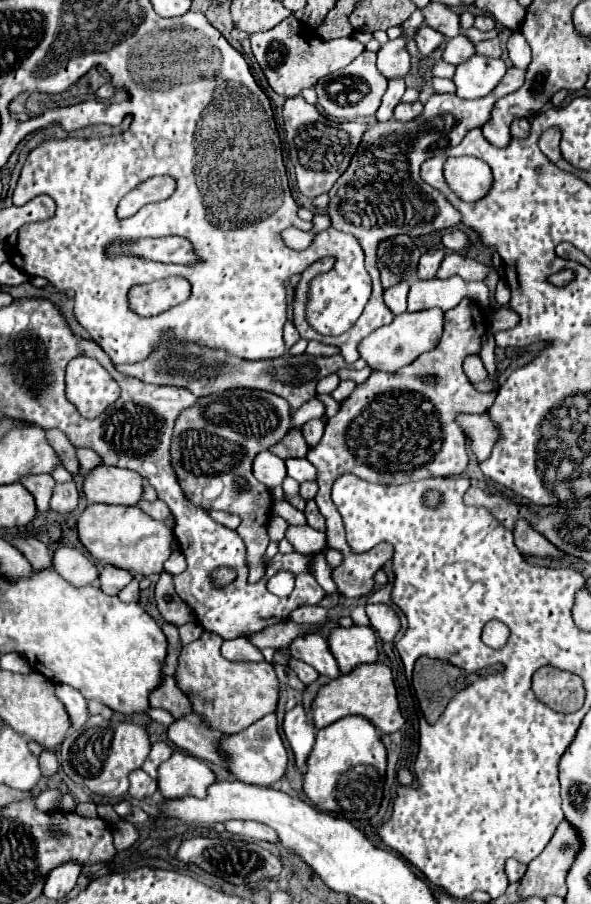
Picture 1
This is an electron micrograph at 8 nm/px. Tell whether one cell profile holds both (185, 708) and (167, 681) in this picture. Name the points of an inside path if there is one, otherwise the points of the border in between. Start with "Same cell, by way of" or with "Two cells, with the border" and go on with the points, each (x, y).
Same cell, by way of (175, 696)

